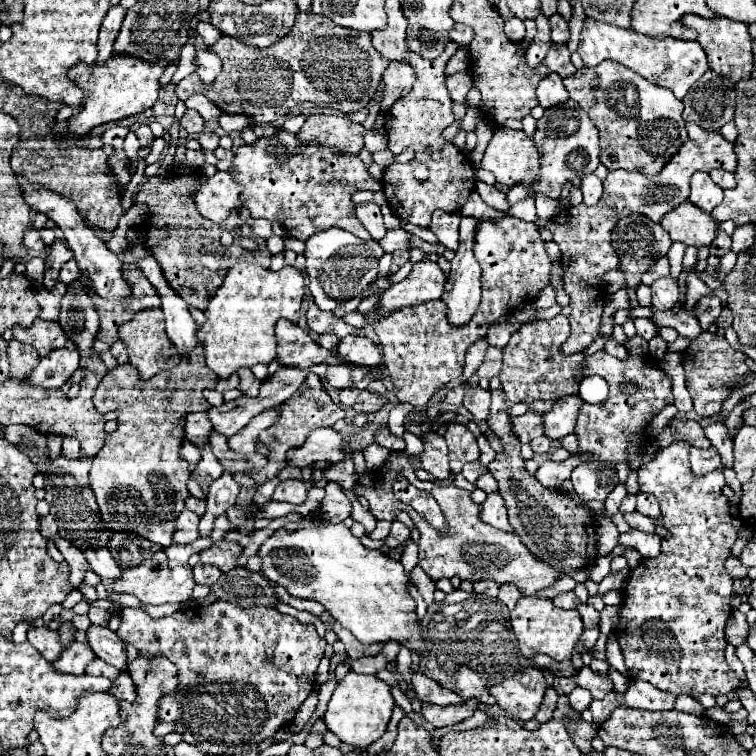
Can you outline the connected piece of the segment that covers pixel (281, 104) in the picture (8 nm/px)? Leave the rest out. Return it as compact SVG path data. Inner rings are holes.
M302 10L296 12L296 24L288 32L288 36L280 38L276 44L272 44L268 48L250 48L236 38L222 36L210 50L222 58L224 66L222 66L220 76L216 76L216 80L212 84L202 84L198 74L186 76L176 86L178 98L184 102L192 94L204 94L208 100L218 104L218 108L222 108L222 112L250 116L250 118L254 118L256 126L278 122L284 116L294 114L298 106L306 106L306 108L312 108L312 106L326 108L328 106L328 108L334 108L342 114L362 110L368 106L370 100L374 100L374 96L382 94L380 80L382 80L384 70L390 64L388 58L380 56L380 52L376 52L376 48L372 48L372 40L370 40L368 32L340 28L324 16L318 16L314 12L302 12ZM336 66L344 68L348 72L348 76L338 76L334 72Z

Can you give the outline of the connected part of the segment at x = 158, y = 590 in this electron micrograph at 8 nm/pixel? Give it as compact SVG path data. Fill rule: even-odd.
M144 560L140 566L136 568L128 568L124 570L124 574L114 580L112 590L114 592L126 592L136 596L138 600L142 600L144 604L166 604L166 602L188 602L192 598L192 588L194 588L194 580L192 580L192 570L188 564L176 562L176 560Z

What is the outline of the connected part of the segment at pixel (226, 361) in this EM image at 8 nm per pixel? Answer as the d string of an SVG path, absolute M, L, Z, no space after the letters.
M244 260L236 262L228 270L228 274L226 274L222 286L218 288L216 296L212 296L212 300L208 300L208 308L204 310L206 322L198 330L198 342L204 344L204 354L206 354L208 368L212 368L220 378L226 380L238 368L252 368L258 362L270 364L272 358L276 356L274 324L280 318L286 318L290 322L298 322L302 298L304 298L304 276L298 268L284 266L282 270L274 272L274 270L264 270L262 266L250 264L250 262L244 262Z

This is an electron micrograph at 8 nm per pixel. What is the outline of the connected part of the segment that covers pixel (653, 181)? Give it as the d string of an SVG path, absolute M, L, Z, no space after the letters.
M692 122L686 124L688 140L682 144L678 154L662 168L660 176L646 178L640 172L626 172L626 170L612 170L604 180L604 194L598 204L586 206L580 204L576 208L566 208L554 220L536 220L536 224L548 226L552 230L552 240L560 246L562 252L562 268L564 268L564 290L570 294L572 314L568 316L572 334L562 344L564 354L574 354L586 350L598 336L600 336L600 322L602 322L604 292L600 288L602 274L608 270L618 268L618 256L612 248L610 232L616 222L630 212L640 212L660 222L666 212L670 212L680 202L688 200L688 184L690 176L696 170L710 172L714 168L724 168L734 172L736 170L736 150L734 142L728 142L720 132L708 132Z

